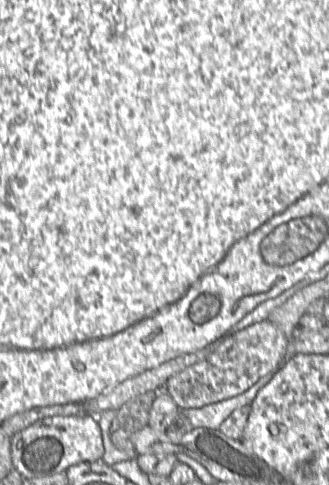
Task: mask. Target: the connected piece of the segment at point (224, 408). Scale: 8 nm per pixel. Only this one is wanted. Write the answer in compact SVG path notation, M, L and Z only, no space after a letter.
M272 371L261 377L245 392L216 403L205 405L201 408L180 410L190 420L193 428L218 429L222 422L237 408L251 404L259 390L265 386L275 372Z

